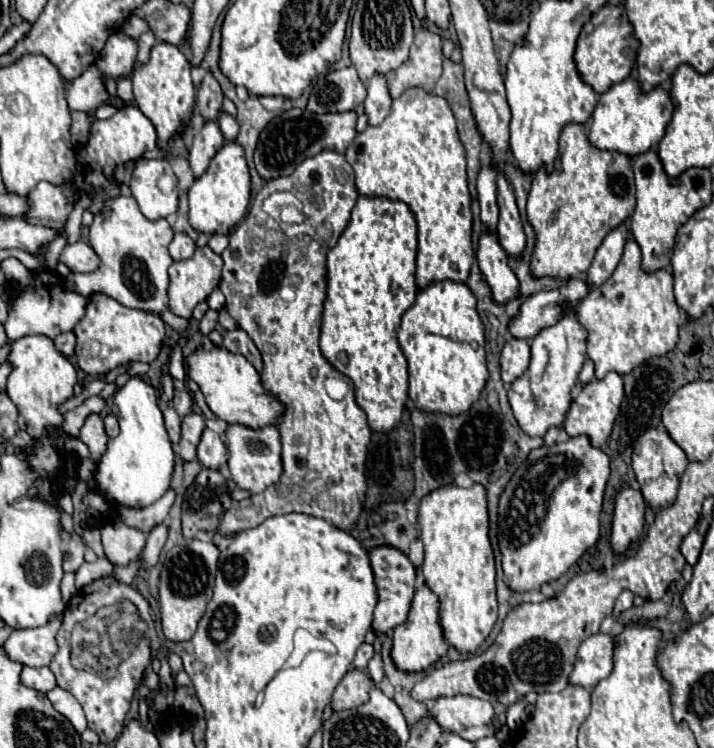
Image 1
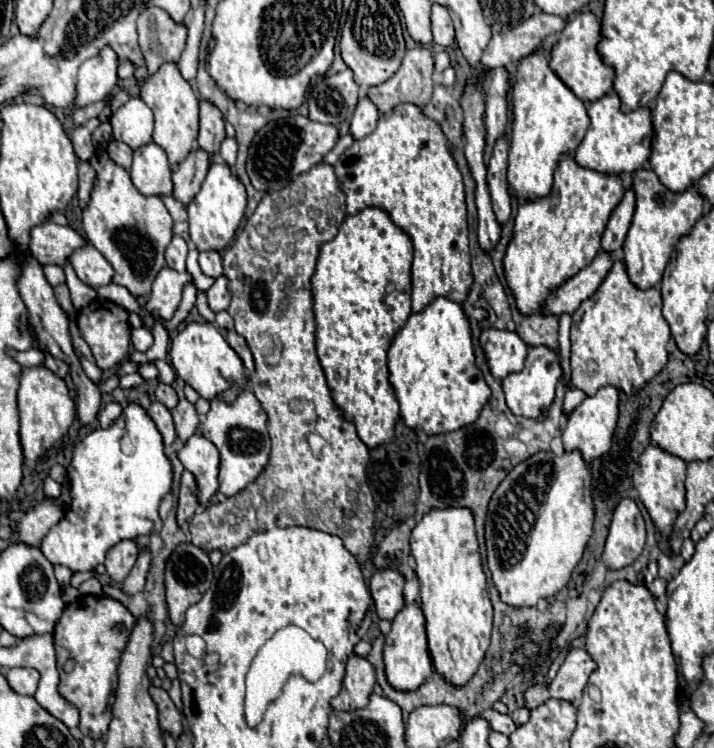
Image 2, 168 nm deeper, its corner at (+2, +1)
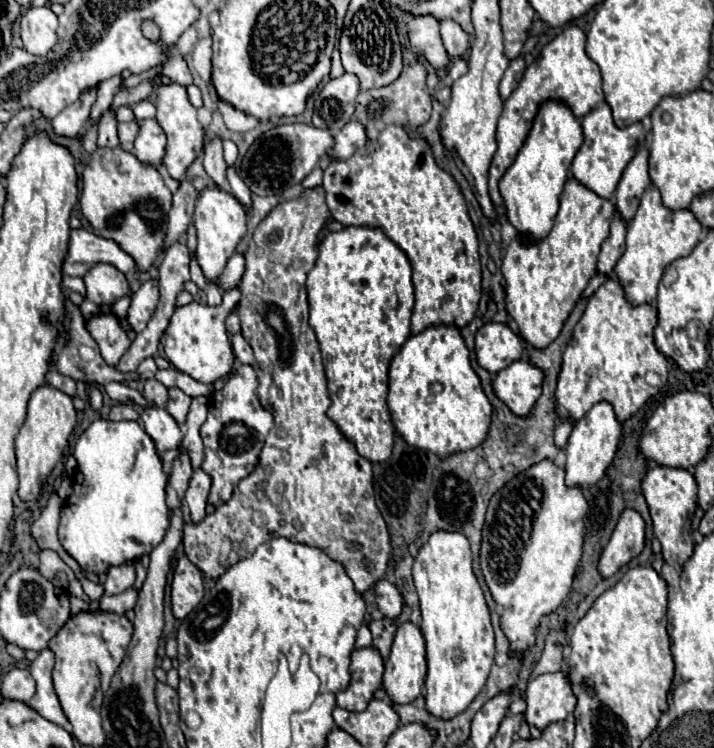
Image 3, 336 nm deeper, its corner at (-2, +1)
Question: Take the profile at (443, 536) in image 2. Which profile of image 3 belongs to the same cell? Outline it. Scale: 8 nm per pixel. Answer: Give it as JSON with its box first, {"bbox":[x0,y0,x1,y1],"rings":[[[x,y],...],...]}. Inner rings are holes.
{"bbox":[412,530,494,718],"rings":[[[444,530],[432,532],[428,542],[422,544],[418,550],[418,556],[412,566],[412,576],[422,610],[420,628],[426,640],[426,660],[428,660],[426,708],[434,716],[454,718],[456,714],[464,712],[466,706],[484,688],[490,666],[494,662],[494,630],[490,622],[490,610],[472,568],[472,550],[468,538],[462,532],[444,532]]]}

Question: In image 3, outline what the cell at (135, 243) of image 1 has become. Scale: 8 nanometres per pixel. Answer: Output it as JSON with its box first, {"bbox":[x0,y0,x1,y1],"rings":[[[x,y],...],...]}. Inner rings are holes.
{"bbox":[80,148,172,272],"rings":[[[96,148],[84,168],[82,184],[80,210],[94,230],[132,256],[140,272],[156,268],[162,260],[168,212],[172,208],[172,194],[158,170],[142,166],[134,154],[122,148]]]}

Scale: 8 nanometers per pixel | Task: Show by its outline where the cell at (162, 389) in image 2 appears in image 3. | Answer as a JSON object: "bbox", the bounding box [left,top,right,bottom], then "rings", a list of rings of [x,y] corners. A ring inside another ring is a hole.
{"bbox":[144,380,168,406],"rings":[[[146,380],[146,386],[144,386],[144,398],[146,400],[150,400],[150,402],[154,402],[156,406],[166,406],[168,404],[168,388],[162,384],[162,382],[158,382],[158,380]]]}

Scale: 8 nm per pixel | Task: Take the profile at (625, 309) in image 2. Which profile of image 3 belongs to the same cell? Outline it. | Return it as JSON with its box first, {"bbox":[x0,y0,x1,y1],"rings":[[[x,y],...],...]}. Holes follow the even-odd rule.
{"bbox":[556,276,668,422],"rings":[[[610,276],[588,300],[586,310],[584,310],[580,322],[574,326],[572,338],[566,346],[562,370],[558,376],[558,388],[556,388],[556,412],[558,412],[558,416],[560,418],[570,416],[572,420],[580,420],[580,416],[584,416],[592,408],[592,404],[596,404],[600,400],[608,400],[616,408],[616,416],[620,416],[620,422],[624,422],[628,416],[638,412],[644,406],[644,402],[660,390],[660,386],[650,386],[646,382],[646,374],[656,372],[660,376],[660,380],[668,378],[668,358],[656,348],[656,342],[654,342],[654,328],[656,326],[658,326],[656,308],[652,304],[632,306],[626,300],[626,294],[624,294],[620,280],[616,276]],[[592,366],[596,366],[598,372],[590,378],[590,376],[586,376],[586,372]]]}

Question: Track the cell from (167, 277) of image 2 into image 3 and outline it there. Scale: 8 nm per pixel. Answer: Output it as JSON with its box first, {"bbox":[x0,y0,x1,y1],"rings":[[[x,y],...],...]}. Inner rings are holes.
{"bbox":[128,276,158,332],"rings":[[[152,276],[150,280],[146,280],[138,292],[132,294],[132,304],[128,310],[128,322],[136,332],[142,332],[148,324],[148,320],[152,320],[156,306],[158,306],[158,276]]]}

